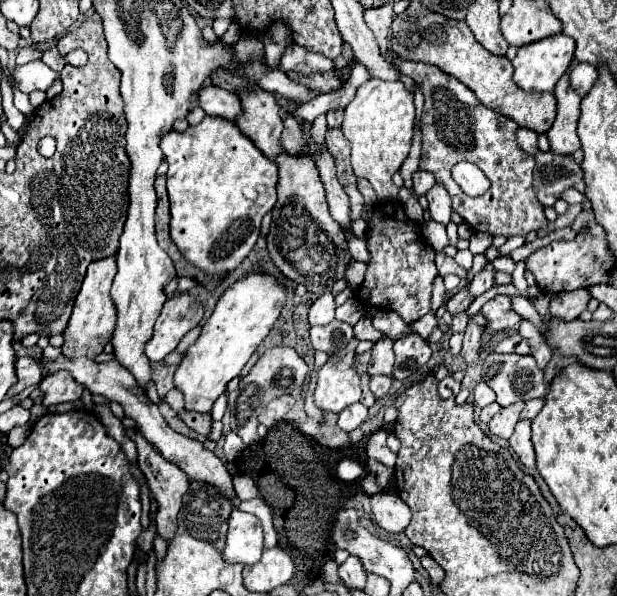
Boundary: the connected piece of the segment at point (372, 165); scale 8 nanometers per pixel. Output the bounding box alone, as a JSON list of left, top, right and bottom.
[343,78,415,202]

